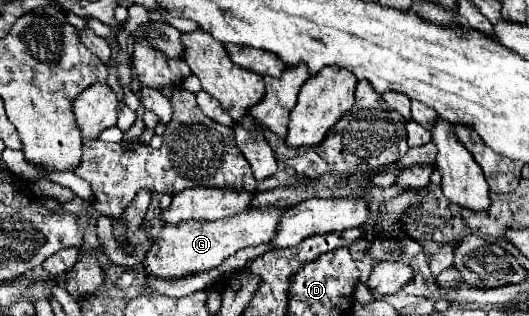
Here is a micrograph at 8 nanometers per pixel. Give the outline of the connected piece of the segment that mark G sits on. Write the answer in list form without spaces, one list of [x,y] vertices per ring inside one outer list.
[[[286,208],[246,210],[242,214],[218,220],[218,222],[180,222],[178,226],[164,226],[144,258],[144,274],[158,278],[182,278],[192,272],[206,272],[218,268],[228,256],[242,248],[270,242],[274,230]]]

